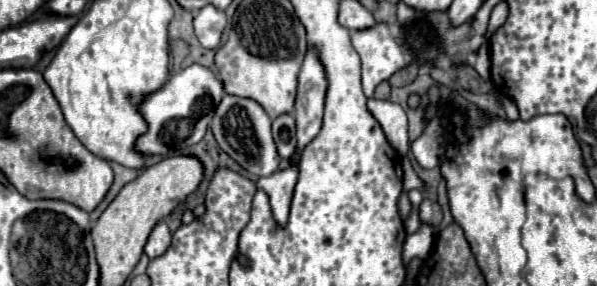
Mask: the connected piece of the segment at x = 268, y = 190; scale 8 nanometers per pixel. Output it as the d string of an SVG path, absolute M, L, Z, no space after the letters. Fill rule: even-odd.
M289 164L289 168L277 170L275 174L257 180L257 186L269 196L271 212L279 226L287 224L297 176L299 176L299 164Z

